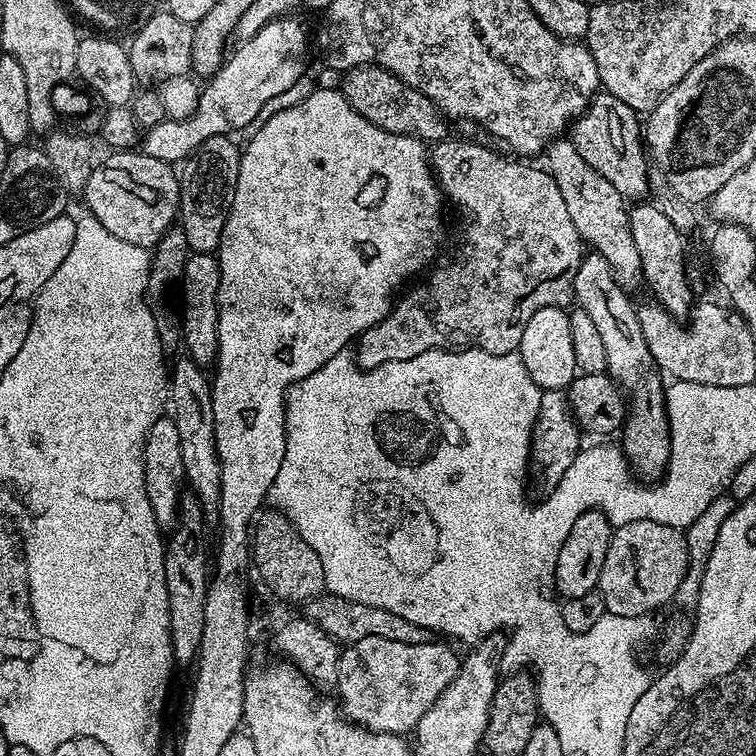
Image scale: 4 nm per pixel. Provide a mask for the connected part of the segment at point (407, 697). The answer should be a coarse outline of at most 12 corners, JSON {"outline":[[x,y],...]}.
{"outline":[[368,637],[340,653],[339,707],[411,733],[458,674],[444,642]]}

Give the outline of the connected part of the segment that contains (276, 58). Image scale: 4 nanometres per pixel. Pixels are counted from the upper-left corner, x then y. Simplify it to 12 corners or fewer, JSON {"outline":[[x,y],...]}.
{"outline":[[283,16],[239,43],[186,120],[140,143],[178,164],[206,138],[257,121],[307,71],[301,22]]}

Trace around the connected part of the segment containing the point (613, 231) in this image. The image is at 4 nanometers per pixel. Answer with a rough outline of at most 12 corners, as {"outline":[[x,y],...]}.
{"outline":[[553,140],[546,171],[581,241],[610,262],[625,290],[641,287],[624,196]]}

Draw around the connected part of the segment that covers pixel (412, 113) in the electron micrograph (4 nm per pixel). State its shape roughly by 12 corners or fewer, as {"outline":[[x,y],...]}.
{"outline":[[377,64],[347,69],[344,97],[394,134],[435,142],[442,113]]}

